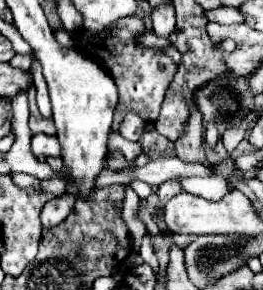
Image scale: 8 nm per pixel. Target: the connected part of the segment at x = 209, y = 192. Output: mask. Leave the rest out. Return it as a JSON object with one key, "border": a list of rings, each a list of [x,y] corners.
{"border":[[[211,175],[211,177],[181,177],[179,179],[181,189],[185,193],[209,199],[209,201],[219,201],[225,197],[229,191],[227,181],[221,175]]]}

